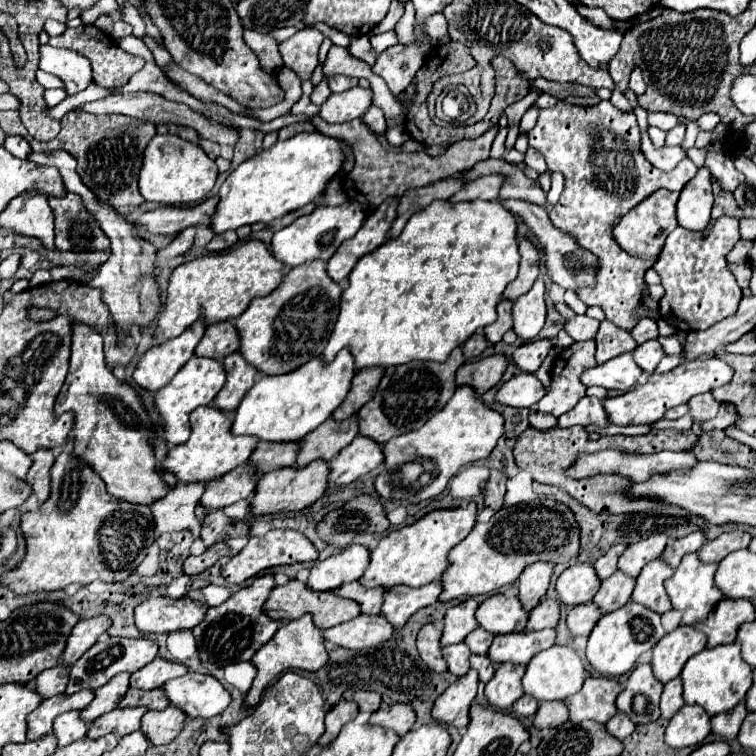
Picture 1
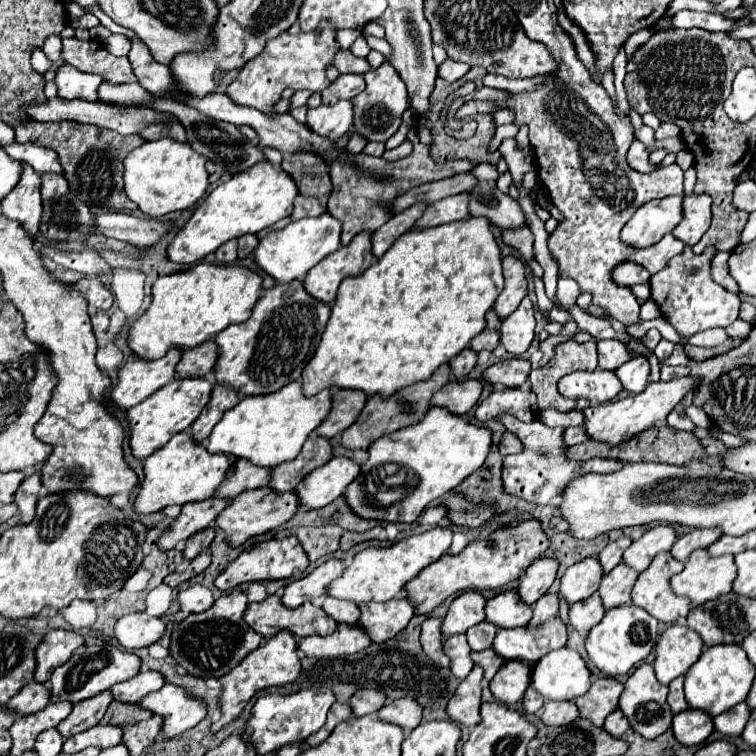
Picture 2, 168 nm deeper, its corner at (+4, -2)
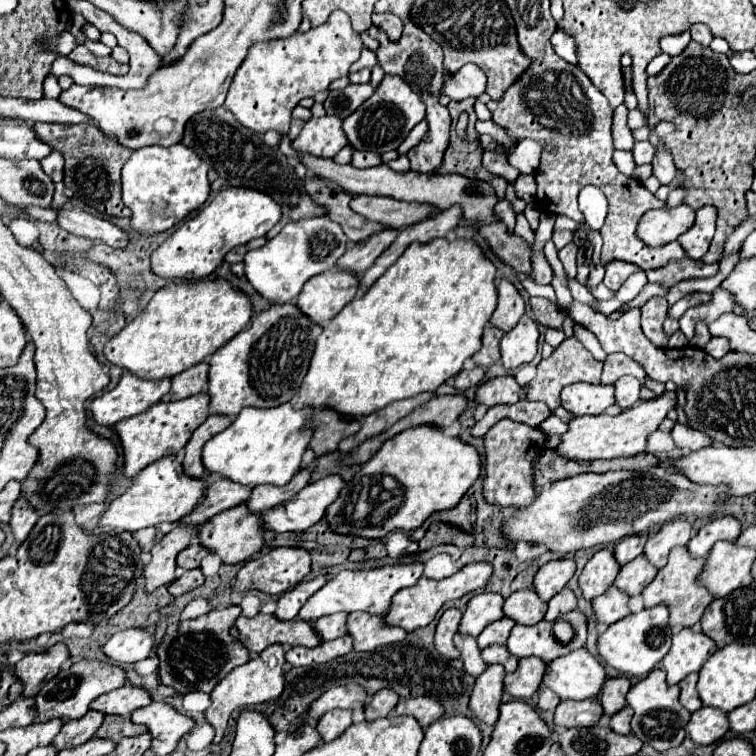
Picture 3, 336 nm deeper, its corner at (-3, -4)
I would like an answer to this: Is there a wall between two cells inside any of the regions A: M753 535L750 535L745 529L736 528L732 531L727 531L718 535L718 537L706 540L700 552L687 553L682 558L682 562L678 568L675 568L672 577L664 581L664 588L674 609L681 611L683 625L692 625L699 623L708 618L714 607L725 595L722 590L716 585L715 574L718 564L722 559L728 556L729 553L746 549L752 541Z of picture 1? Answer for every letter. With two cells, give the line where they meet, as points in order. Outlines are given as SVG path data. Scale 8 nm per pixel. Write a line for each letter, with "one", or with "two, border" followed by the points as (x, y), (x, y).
A: two, border (698, 552), (697, 555), (704, 562), (715, 562), (717, 564)

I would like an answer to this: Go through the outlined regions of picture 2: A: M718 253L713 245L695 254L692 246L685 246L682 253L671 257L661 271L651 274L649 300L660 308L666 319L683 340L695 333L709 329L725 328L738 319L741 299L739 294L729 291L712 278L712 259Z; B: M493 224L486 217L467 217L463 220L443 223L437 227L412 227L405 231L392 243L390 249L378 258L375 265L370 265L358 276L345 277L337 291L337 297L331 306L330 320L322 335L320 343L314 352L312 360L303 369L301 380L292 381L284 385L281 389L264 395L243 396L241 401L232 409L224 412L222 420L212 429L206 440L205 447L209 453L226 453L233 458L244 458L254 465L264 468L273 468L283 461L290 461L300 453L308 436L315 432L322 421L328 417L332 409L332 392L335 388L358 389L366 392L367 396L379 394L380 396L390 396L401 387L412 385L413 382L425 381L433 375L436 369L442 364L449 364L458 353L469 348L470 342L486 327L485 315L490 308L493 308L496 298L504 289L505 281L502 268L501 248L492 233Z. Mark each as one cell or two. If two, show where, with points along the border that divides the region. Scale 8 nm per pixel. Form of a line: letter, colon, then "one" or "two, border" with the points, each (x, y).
A: one
B: two, border (301, 380), (302, 391), (307, 396), (315, 394), (321, 388), (331, 385), (334, 388)

